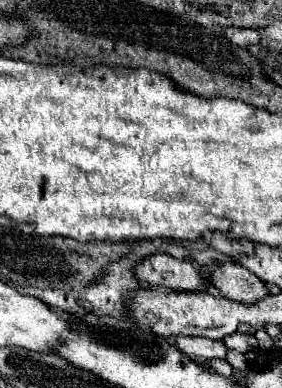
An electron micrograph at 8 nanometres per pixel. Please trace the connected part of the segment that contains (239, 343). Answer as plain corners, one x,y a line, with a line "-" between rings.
234,333
228,335
228,337
224,337
222,341
224,341
224,345
226,345
228,349
236,349
244,354
258,347
257,339
250,334

